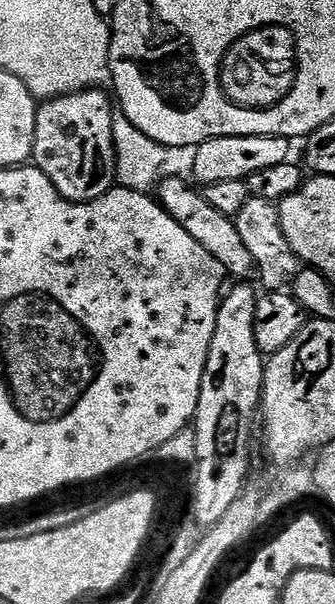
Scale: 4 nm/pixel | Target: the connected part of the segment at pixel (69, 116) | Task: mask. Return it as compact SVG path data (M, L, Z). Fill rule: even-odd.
M96 87L94 89L82 89L80 93L67 93L63 97L52 97L50 101L44 101L35 110L35 142L33 143L33 151L31 156L33 158L34 168L40 169L50 181L55 184L56 191L65 199L70 201L92 201L101 195L105 195L110 189L116 188L117 182L115 180L115 118L116 114L111 113L111 105L113 109L113 101L103 94L102 88Z

